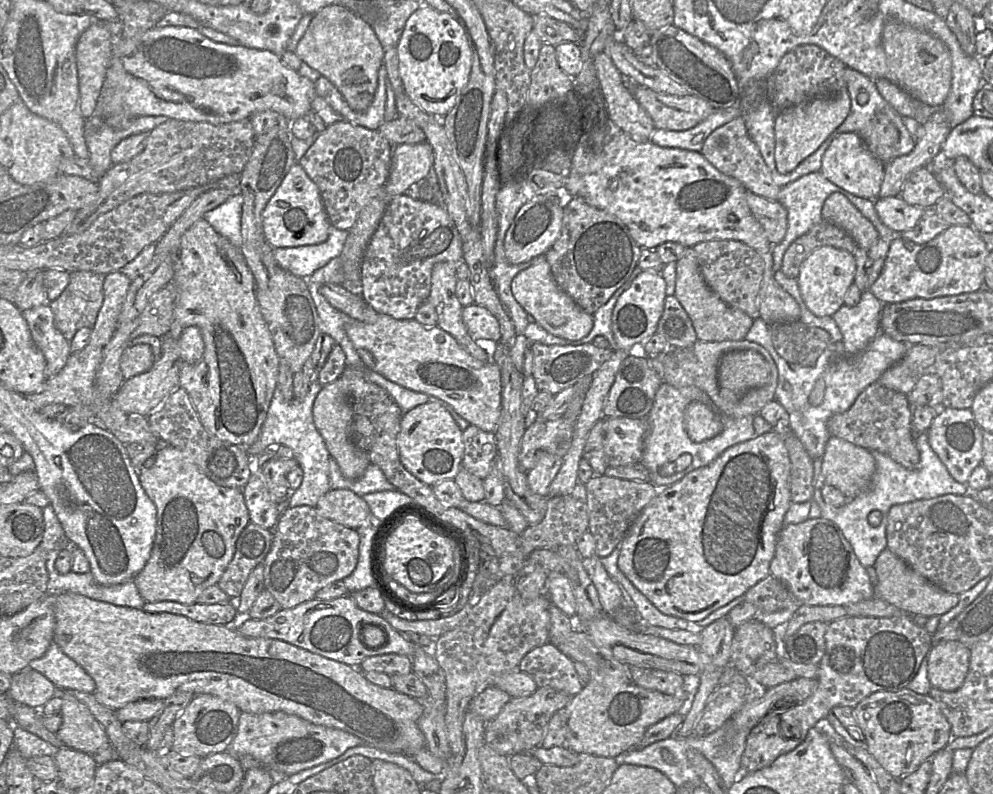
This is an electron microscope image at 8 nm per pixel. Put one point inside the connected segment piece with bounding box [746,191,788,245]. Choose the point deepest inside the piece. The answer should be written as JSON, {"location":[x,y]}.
{"location":[771,214]}

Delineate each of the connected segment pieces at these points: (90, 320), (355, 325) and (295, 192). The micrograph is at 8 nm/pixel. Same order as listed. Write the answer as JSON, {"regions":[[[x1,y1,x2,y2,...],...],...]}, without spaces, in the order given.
{"regions":[[[91,271,72,272,62,294,49,302,55,327,69,342,78,330,93,329,103,303,104,279]],[[378,314,377,320,367,323,354,319,347,325,347,335,367,370,407,389,435,396,447,402,469,424,495,433,501,414,501,373,495,362,480,361,472,357,446,331,435,326,424,326,416,319,398,320]],[[295,163,262,212,263,235,272,248,299,247,324,242,331,226,320,191,303,167]]]}

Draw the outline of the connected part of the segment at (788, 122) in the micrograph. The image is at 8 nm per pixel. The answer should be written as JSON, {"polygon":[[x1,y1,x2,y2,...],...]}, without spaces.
{"polygon":[[847,89,833,96,816,98,780,111,774,124,776,168,781,174,792,172,803,160,813,154,845,121,850,113,851,99]]}

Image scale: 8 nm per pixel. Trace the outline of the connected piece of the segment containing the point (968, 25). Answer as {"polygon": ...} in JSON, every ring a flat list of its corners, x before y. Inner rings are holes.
{"polygon":[[954,1,945,21,955,34,962,50,969,56,976,54,976,29,974,16,963,6,962,2]]}

